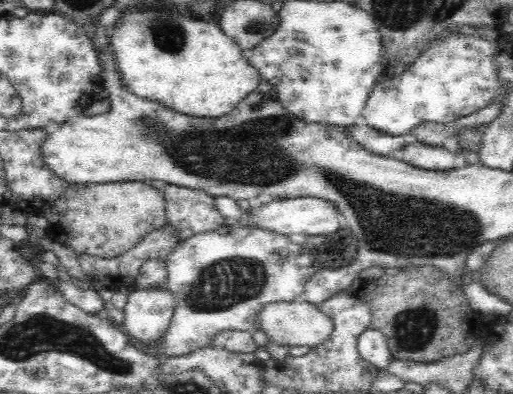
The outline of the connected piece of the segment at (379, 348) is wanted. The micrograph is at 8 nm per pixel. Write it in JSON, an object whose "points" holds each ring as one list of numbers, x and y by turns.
{"points":[[368,329,359,336,357,348,364,363,371,364,377,372,388,371,394,360,386,336,377,330]]}

